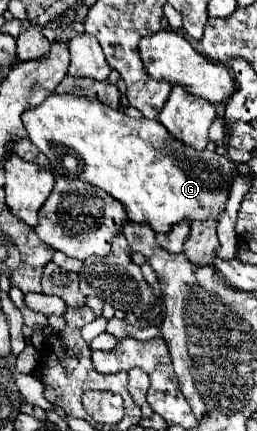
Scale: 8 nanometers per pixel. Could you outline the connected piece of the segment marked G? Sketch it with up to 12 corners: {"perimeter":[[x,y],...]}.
{"perimeter":[[51,94],[23,112],[55,174],[167,232],[219,220],[233,164],[161,122]]}

